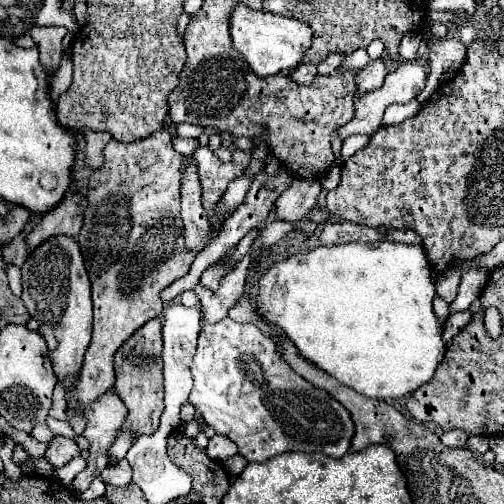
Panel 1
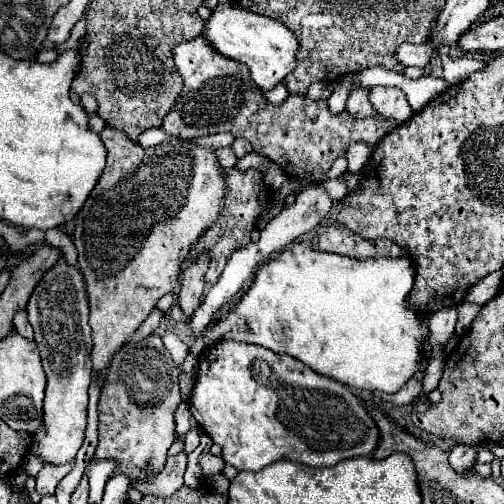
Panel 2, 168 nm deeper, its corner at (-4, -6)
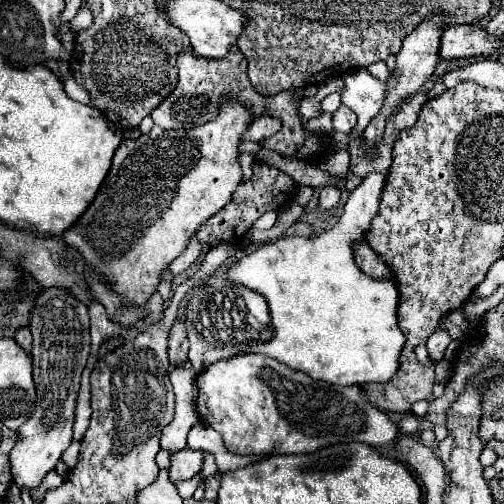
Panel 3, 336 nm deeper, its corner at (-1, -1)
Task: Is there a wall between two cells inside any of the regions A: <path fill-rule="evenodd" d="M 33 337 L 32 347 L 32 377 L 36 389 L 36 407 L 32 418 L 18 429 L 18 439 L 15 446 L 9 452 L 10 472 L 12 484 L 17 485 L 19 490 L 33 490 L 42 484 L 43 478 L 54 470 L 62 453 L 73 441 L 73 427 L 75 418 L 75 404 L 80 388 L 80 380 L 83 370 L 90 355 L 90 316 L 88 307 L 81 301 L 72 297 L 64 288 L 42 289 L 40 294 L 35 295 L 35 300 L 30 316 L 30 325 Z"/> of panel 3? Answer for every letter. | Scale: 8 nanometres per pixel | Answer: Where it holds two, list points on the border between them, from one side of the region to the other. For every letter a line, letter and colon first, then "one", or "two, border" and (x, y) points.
A: one

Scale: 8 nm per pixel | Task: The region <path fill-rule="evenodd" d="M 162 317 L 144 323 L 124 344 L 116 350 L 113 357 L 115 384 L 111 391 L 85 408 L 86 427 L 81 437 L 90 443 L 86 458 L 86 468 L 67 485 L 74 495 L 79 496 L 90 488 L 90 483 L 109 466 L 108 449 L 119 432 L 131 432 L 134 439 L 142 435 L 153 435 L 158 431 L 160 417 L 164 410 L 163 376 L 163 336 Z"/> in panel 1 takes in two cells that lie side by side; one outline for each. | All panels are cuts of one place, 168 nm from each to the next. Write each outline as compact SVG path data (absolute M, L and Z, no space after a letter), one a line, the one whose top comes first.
M162 317L144 323L126 339L113 357L115 384L111 391L118 395L127 409L126 421L120 432L131 432L134 439L142 435L153 435L158 431L160 417L165 408L162 324Z
M112 391L106 392L102 397L95 400L94 403L91 403L89 407L85 408L83 415L86 418L87 424L81 437L88 440L90 447L88 448L88 455L86 458L86 468L84 468L80 474L77 474L70 484L67 485L67 489L74 493L74 495L79 496L82 492L88 490L92 480L100 476L100 473L106 466L110 465L107 452L110 446L112 446L112 443L114 443L116 436L121 431L122 424L126 421L126 413L126 406L124 406L118 395Z

